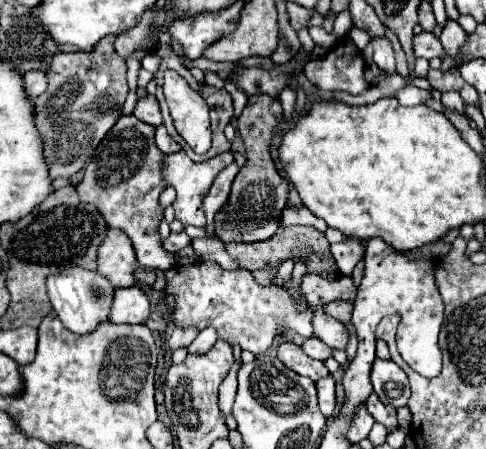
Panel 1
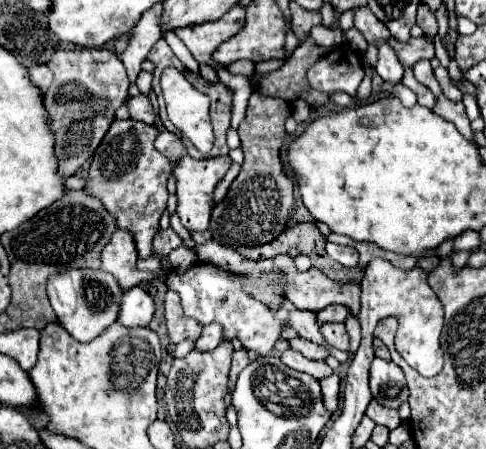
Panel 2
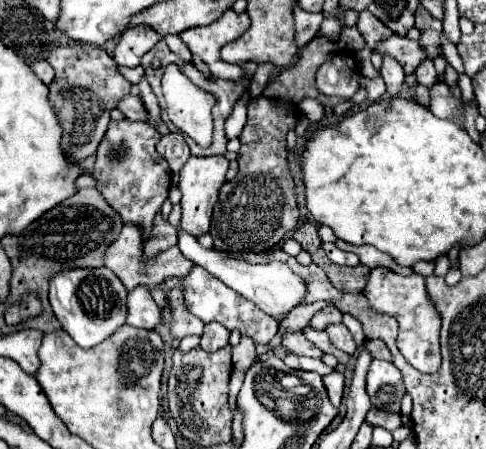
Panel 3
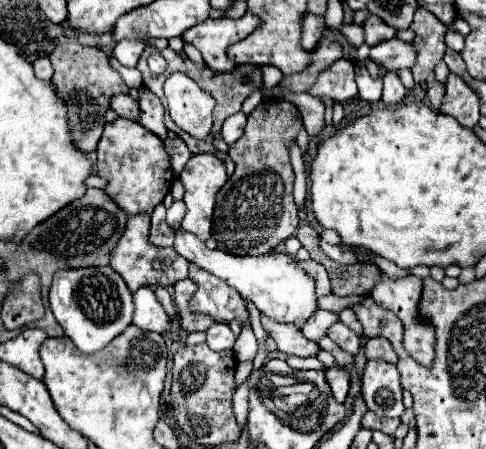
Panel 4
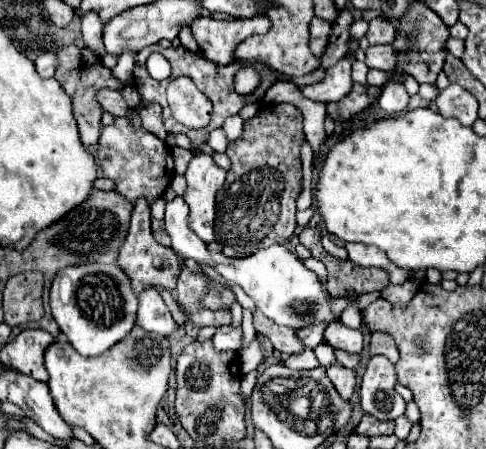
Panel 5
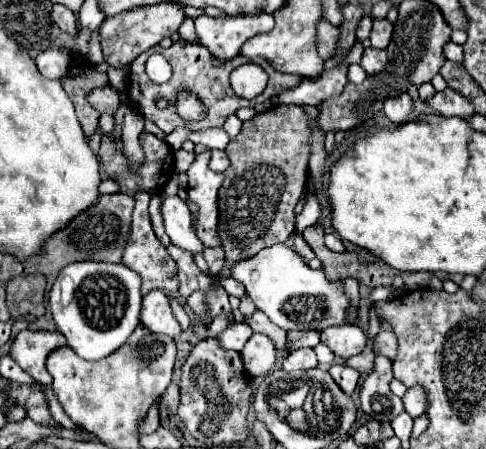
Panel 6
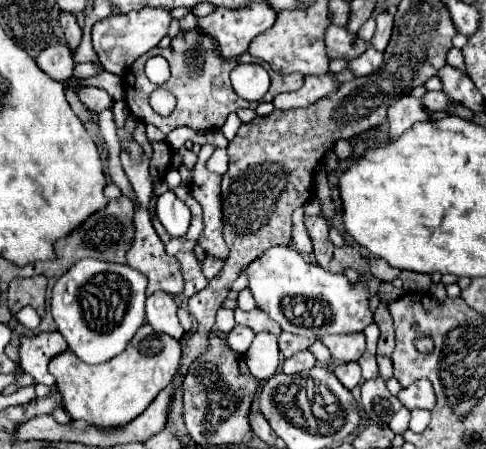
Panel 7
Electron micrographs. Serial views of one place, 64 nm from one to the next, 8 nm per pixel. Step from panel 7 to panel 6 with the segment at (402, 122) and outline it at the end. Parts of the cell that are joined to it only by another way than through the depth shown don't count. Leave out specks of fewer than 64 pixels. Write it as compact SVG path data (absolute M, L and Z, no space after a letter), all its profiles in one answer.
M400 92L396 96L388 96L384 100L384 114L394 124L402 124L402 122L412 120L412 98L408 96L408 92Z

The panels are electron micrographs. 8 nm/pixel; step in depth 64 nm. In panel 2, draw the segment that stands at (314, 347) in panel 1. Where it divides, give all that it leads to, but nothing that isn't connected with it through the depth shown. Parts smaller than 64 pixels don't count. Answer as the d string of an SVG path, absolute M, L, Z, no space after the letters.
M292 338L290 340L290 346L298 352L302 352L306 358L312 358L312 360L326 360L330 356L328 348L322 346L322 344L314 344L310 340L302 340L302 338Z

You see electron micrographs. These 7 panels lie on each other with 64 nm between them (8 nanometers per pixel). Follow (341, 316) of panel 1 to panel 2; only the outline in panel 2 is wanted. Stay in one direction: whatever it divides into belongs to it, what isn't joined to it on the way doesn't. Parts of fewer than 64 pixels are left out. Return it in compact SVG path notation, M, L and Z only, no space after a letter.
M330 304L318 312L318 324L322 322L344 322L352 312L342 304Z

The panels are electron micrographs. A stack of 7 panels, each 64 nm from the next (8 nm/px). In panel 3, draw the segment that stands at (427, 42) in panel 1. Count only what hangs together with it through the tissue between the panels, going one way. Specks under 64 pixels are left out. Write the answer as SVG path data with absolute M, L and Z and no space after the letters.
M392 34L388 40L380 42L380 44L376 46L376 50L378 50L380 54L390 54L390 56L394 56L394 58L400 62L400 66L404 68L406 74L414 74L416 66L426 58L426 52L424 52L424 48L420 46L420 42L410 40L410 38L400 38L400 36L396 36L396 34Z

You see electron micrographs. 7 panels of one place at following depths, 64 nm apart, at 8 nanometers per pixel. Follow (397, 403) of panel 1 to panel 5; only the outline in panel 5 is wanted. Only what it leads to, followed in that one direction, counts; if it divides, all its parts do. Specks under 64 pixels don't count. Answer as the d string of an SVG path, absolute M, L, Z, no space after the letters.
M370 358L360 386L362 410L370 412L378 420L396 420L398 416L402 416L406 410L406 402L396 392L396 382L398 378L394 372L394 364L388 358Z

